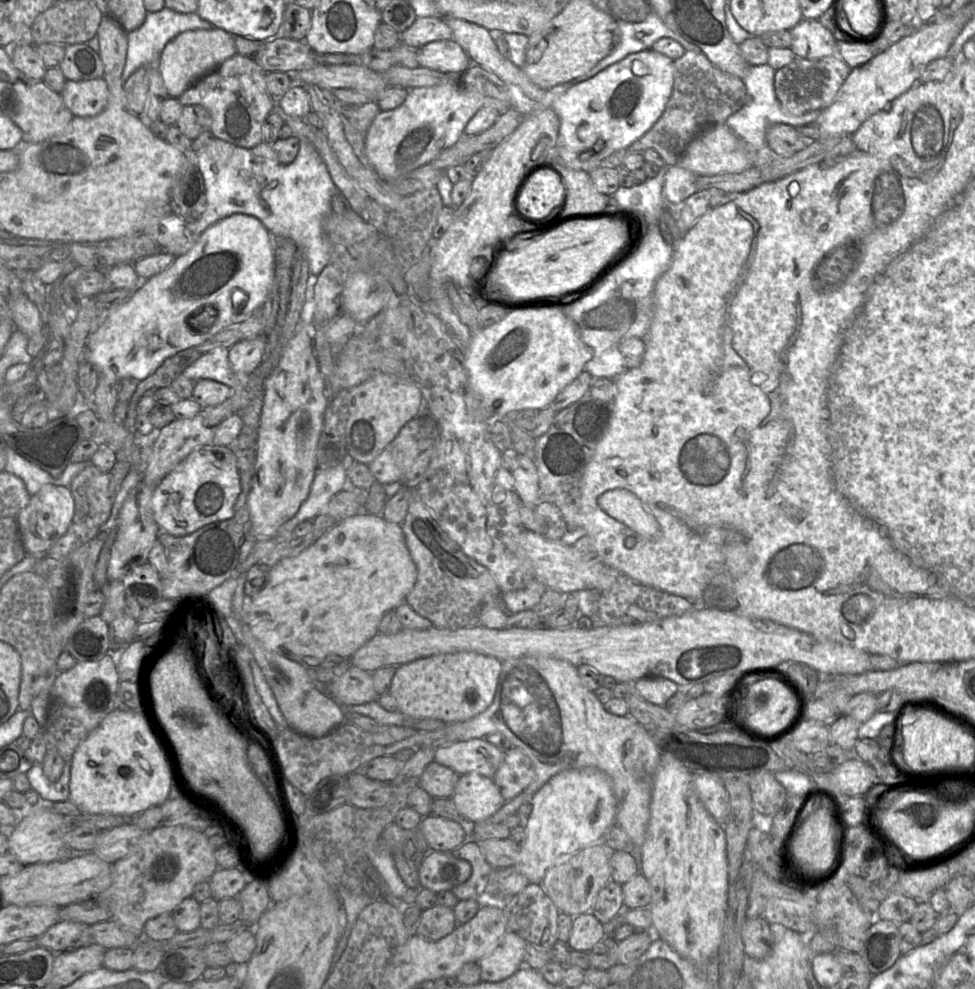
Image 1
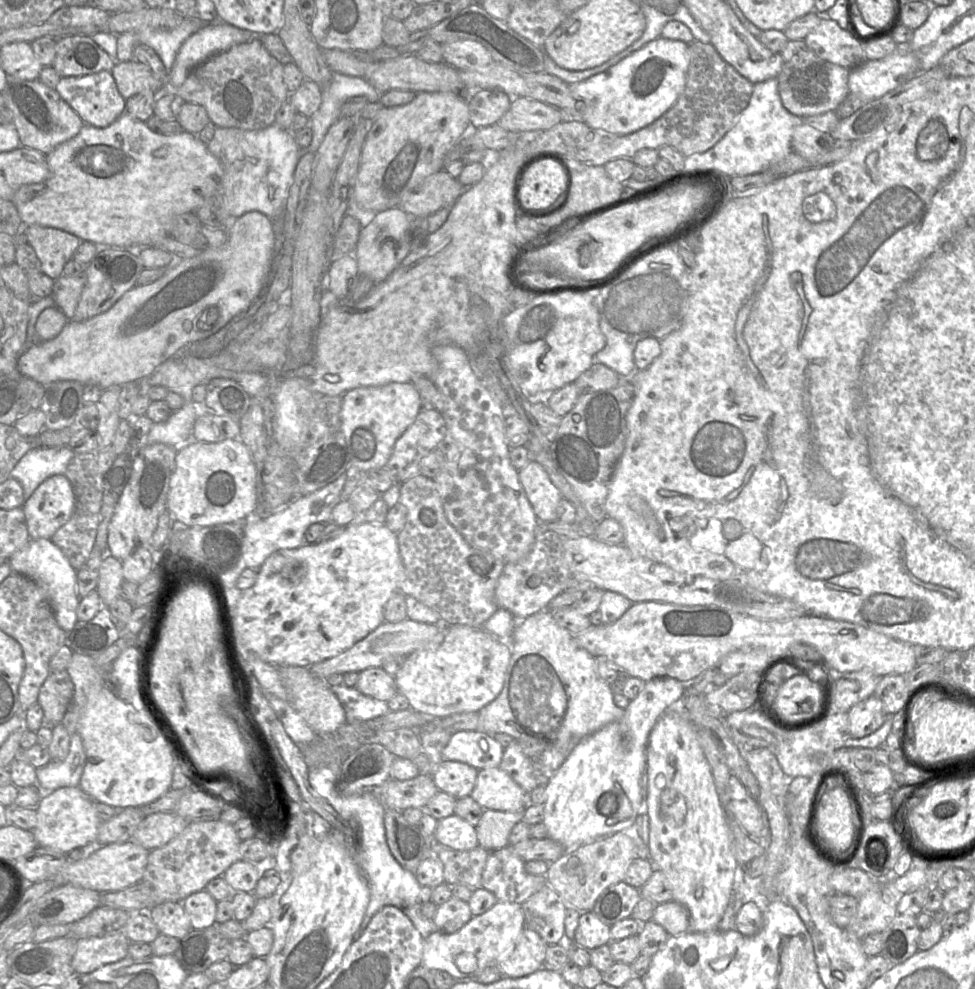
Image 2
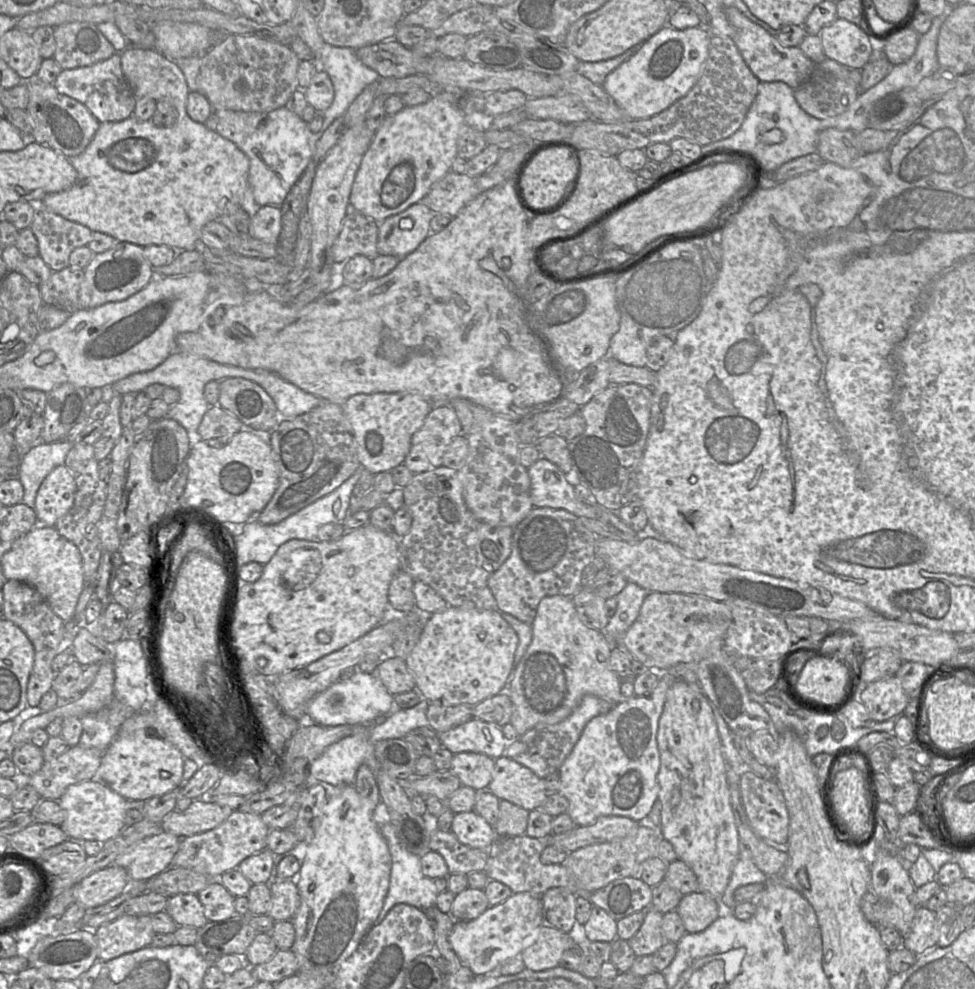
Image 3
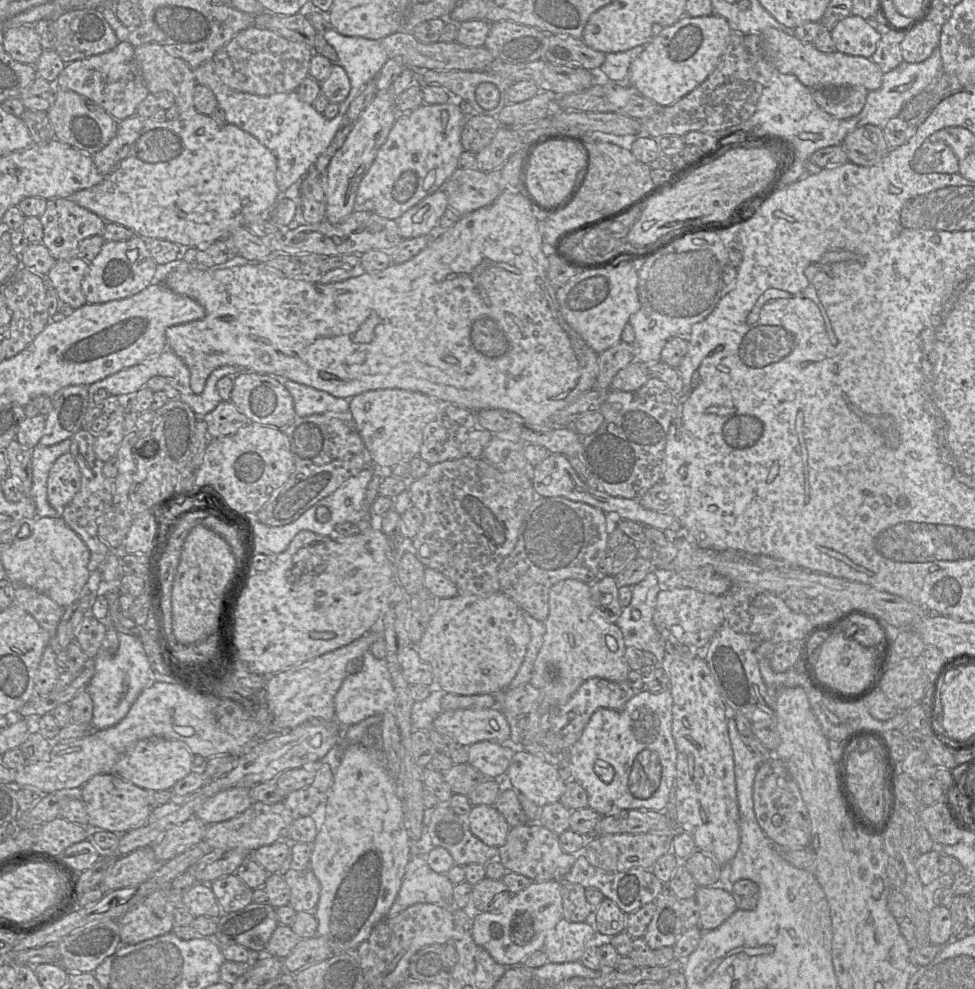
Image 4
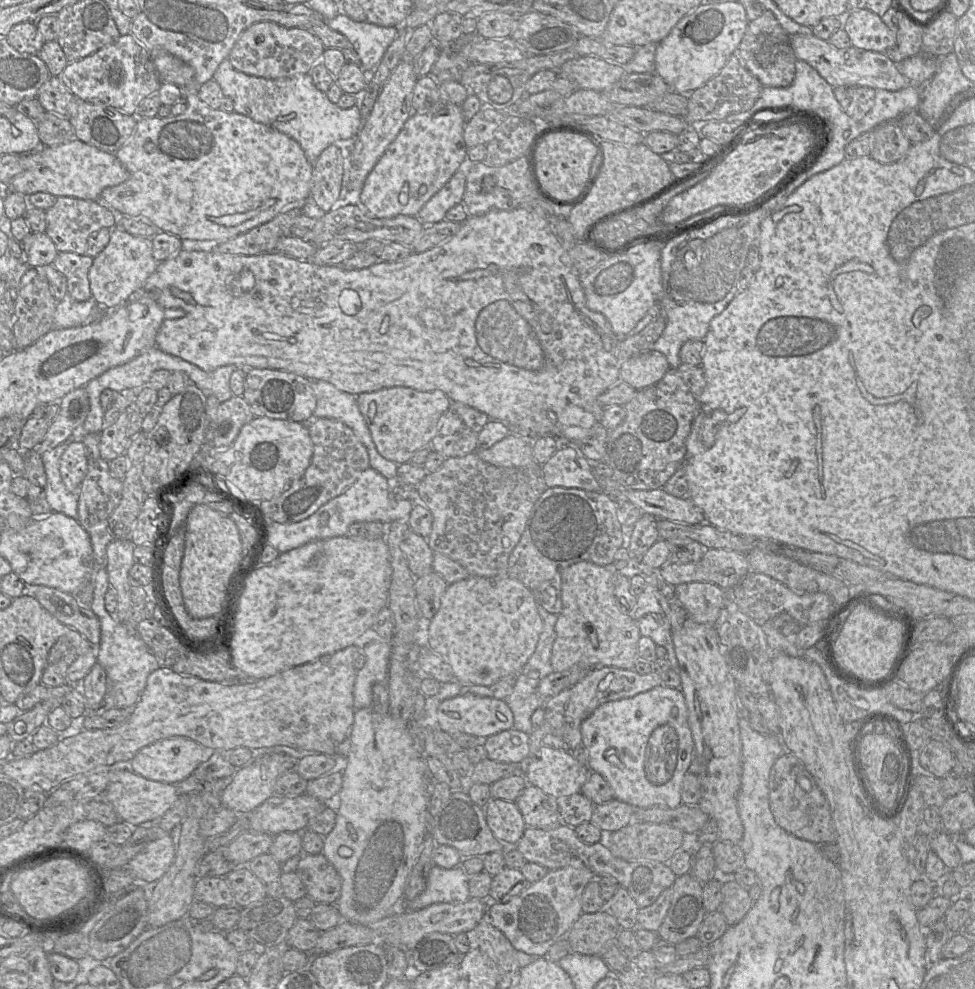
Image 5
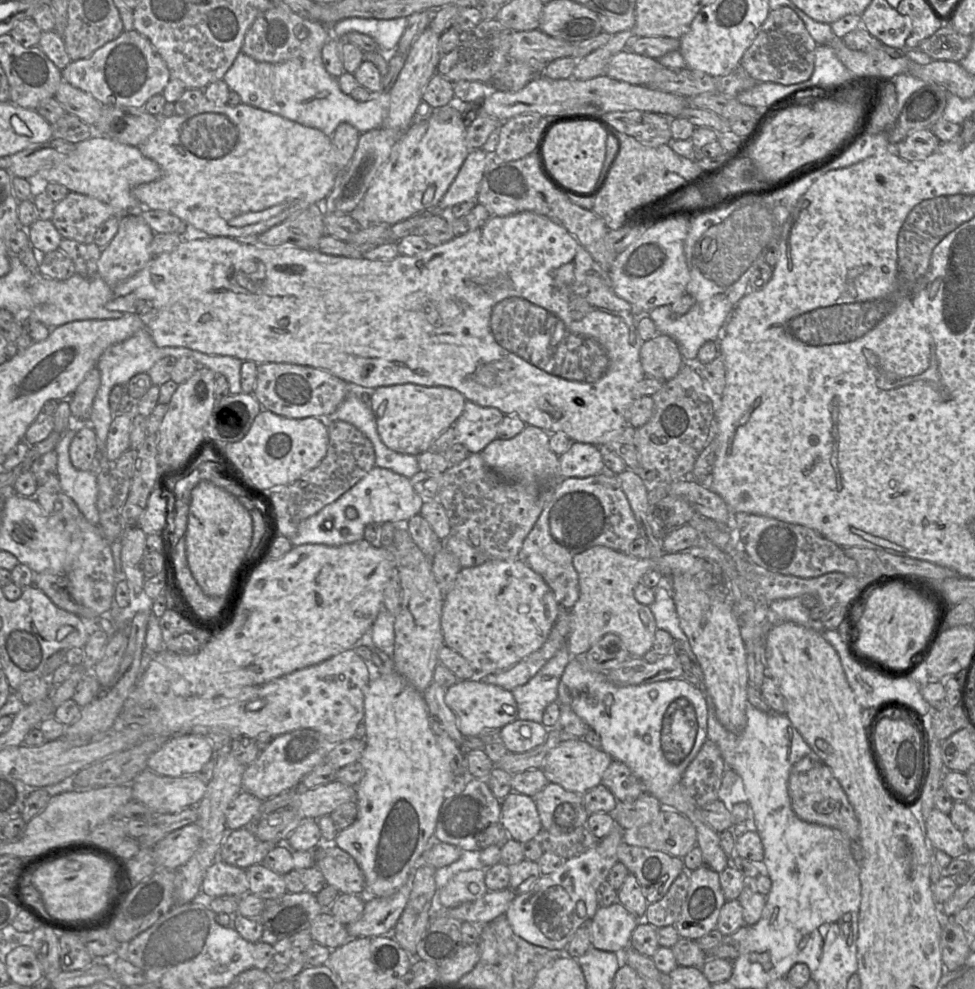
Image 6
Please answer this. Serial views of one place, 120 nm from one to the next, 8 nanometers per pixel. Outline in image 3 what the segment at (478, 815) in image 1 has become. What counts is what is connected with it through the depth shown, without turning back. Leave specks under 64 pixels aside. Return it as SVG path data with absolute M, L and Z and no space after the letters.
M507 756L495 760L492 780L484 790L528 812L541 807L548 795L543 778Z

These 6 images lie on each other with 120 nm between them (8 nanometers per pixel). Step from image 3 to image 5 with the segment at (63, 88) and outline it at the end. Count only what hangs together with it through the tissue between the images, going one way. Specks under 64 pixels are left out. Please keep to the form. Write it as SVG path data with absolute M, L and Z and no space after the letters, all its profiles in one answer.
M121 35L113 44L107 45L81 60L68 62L59 75L66 88L80 100L99 100L127 115L138 116L141 102L158 93L162 81L152 61L152 54L131 35Z

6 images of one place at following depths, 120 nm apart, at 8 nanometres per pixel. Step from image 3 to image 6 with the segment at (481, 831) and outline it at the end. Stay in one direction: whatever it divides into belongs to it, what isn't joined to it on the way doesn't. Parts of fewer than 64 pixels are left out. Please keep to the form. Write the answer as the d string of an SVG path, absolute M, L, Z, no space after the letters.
M511 792L501 800L501 823L508 837L525 843L542 828L533 797Z

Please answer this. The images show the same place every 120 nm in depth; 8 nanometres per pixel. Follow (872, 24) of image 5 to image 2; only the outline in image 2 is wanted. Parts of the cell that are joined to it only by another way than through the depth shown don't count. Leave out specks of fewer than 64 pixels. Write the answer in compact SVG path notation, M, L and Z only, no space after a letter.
M823 16L820 24L804 39L809 50L824 61L852 69L864 60L863 43L857 41L849 30L841 28L837 22Z

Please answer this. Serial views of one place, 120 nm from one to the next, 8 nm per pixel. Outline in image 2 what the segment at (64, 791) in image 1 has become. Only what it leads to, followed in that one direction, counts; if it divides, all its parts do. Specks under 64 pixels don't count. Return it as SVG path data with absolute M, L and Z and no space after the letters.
M78 732L71 736L69 751L63 761L50 761L36 769L38 787L45 793L62 787L78 786L86 762L83 743Z

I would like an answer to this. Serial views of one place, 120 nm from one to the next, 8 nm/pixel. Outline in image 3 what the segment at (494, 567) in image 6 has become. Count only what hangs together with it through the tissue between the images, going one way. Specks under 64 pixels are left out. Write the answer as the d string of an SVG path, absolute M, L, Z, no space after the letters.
M448 606L430 615L420 638L405 659L416 681L416 690L429 702L476 705L502 693L514 668L518 636L495 610Z

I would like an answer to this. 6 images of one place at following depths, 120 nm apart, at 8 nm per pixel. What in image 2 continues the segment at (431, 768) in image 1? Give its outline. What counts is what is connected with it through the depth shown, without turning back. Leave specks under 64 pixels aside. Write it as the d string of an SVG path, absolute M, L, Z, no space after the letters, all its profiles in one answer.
M443 760L435 768L432 778L439 791L458 799L471 794L478 771L466 763Z

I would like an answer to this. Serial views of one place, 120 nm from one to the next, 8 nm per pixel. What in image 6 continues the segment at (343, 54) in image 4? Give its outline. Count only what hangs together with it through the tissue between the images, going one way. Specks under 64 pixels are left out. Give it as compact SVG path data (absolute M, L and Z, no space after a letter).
M353 17L343 19L329 27L331 34L337 38L351 32L366 34L378 43L380 52L390 54L396 50L407 22L407 17L387 20Z

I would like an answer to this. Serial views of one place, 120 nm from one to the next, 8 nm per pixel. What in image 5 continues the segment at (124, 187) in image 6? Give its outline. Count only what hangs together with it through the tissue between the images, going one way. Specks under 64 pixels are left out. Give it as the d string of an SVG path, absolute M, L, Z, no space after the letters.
M75 138L57 146L41 146L22 155L22 171L13 177L7 188L26 196L46 192L56 197L97 201L104 189L118 186L128 178L128 171L114 153L99 150Z

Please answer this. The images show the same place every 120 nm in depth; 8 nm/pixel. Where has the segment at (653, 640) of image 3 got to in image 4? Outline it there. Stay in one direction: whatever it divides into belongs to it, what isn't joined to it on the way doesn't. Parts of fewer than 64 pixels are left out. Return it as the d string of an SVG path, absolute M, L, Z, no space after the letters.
M693 588L663 589L656 598L653 623L664 641L669 641L672 646L686 645L702 652L721 626L726 624L723 598Z

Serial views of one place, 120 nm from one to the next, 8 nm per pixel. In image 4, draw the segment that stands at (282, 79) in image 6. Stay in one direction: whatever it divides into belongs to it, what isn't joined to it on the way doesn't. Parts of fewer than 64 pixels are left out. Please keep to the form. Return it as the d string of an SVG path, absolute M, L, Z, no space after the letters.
M212 61L194 69L194 74L197 84L210 88L215 94L218 107L225 113L226 123L249 133L274 153L277 158L276 182L281 195L290 194L297 187L345 124L344 114L326 119L312 104L300 100L295 91L270 96L234 91L216 75Z

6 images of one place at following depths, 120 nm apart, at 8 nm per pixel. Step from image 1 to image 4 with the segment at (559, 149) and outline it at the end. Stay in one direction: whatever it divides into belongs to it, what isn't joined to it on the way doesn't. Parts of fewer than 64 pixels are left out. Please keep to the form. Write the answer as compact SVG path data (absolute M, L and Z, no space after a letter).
M733 32L726 49L717 62L715 68L706 80L697 88L671 106L665 107L661 112L658 112L653 117L637 119L641 123L641 133L637 137L651 137L654 139L668 135L683 137L692 131L716 133L747 121L756 111L757 103L761 97L764 85L761 75L756 71L755 65L750 60L745 48L743 40L744 36L745 35L740 33Z

